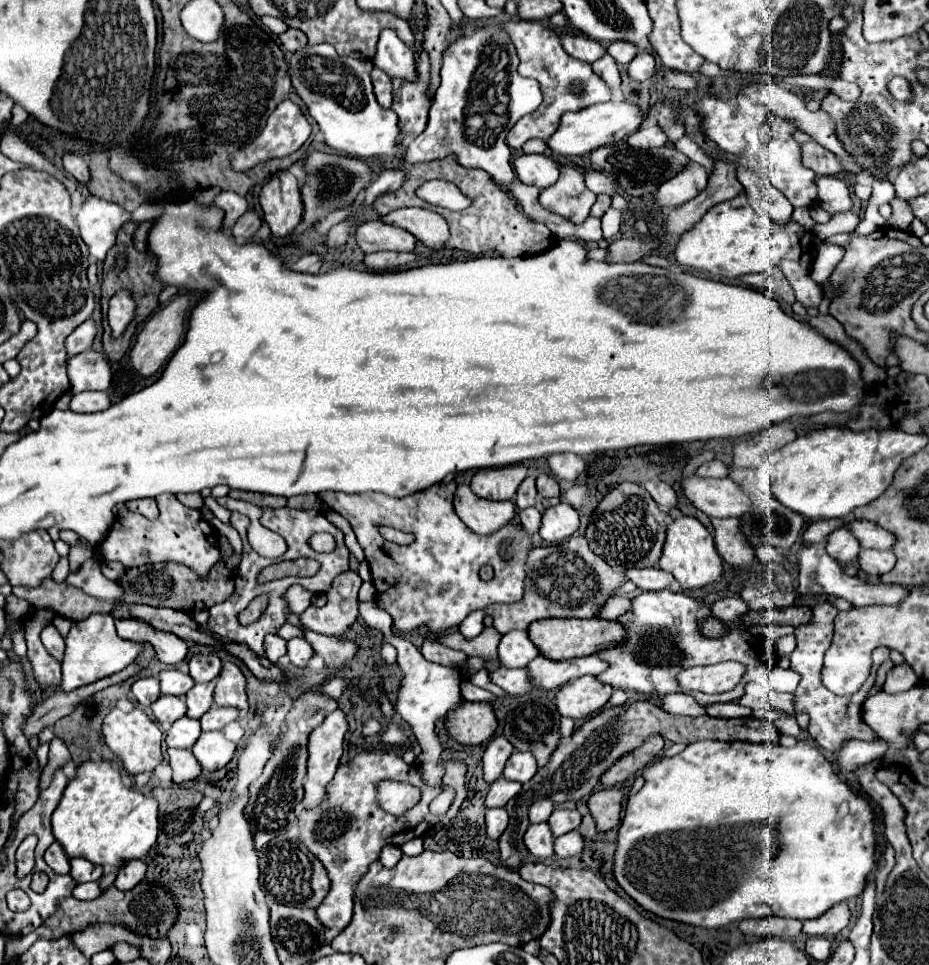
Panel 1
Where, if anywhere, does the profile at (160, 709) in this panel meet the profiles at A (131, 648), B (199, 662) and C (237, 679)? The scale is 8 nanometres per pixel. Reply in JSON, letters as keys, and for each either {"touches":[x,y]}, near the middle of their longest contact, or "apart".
{"A":"apart","B":"apart","C":"apart"}

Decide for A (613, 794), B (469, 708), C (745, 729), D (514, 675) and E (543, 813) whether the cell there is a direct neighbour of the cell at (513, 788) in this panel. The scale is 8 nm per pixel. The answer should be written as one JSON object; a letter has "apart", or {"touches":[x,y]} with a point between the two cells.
{"A":"apart","B":"apart","C":{"touches":[515,796]},"D":"apart","E":"apart"}

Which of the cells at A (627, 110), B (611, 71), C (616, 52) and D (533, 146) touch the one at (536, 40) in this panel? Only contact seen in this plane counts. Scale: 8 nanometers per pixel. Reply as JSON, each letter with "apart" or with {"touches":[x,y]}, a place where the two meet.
{"A":{"touches":[576,111]},"B":{"touches":[600,78]},"C":"apart","D":{"touches":[531,139]}}

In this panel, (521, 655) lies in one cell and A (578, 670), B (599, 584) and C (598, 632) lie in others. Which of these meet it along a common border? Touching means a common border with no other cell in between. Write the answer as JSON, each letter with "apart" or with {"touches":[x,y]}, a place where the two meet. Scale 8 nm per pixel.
{"A":{"touches":[531,660]},"B":{"touches":[515,629]},"C":{"touches":[534,642]}}

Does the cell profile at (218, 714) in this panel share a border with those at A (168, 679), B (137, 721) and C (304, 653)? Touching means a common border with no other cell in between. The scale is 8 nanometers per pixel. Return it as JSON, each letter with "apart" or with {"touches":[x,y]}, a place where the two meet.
{"A":"apart","B":"apart","C":"apart"}

